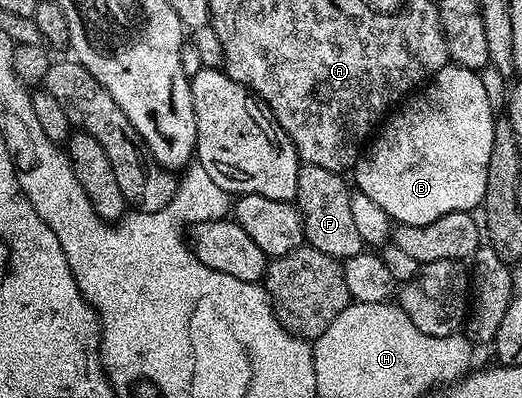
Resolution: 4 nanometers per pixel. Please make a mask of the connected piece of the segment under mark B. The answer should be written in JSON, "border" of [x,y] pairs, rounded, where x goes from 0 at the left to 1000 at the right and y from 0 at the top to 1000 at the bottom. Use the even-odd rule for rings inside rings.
{"border":[[[854,163],[826,188],[818,214],[799,224],[776,256],[782,259],[768,271],[766,286],[753,284],[726,319],[701,382],[682,399],[680,475],[709,492],[709,503],[739,530],[753,560],[770,568],[814,568],[862,533],[902,530],[921,515],[931,482],[933,415],[939,412],[939,377],[946,372],[952,302],[952,289],[939,271],[921,188],[900,171]]]}

